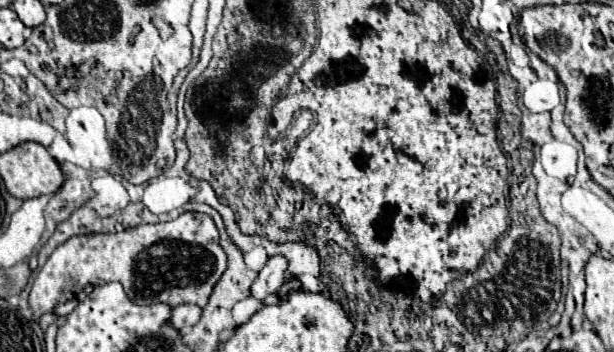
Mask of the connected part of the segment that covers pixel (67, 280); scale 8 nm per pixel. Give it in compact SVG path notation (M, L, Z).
M187 211L177 219L165 223L143 223L117 233L87 233L69 237L51 253L45 267L39 271L29 293L29 307L33 309L33 319L39 319L39 315L53 311L57 303L75 297L85 285L103 285L109 281L119 281L125 293L139 305L169 303L175 307L181 303L195 303L199 307L205 307L211 291L215 289L215 283L219 283L225 269L227 253L219 243L217 225L205 213Z

